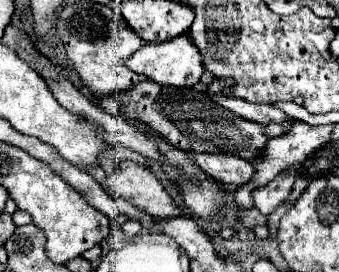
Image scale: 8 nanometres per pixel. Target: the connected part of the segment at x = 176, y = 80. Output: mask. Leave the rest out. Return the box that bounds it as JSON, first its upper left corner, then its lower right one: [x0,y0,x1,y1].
[125,36,203,88]

